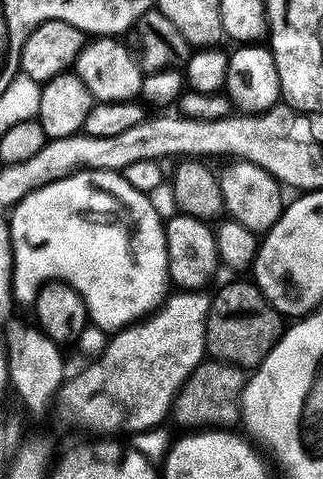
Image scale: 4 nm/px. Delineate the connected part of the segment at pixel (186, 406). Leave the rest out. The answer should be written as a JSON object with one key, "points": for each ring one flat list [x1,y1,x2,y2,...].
{"points":[[205,360,194,368,194,372,184,382,183,388,178,391,176,398,172,402,170,411,171,417,176,417,176,422,180,426,188,426,189,431,199,432,205,428,232,428,235,422,239,423,242,418,240,402,244,398,244,384,246,374,241,367,231,366,229,362,217,362,215,360]]}

